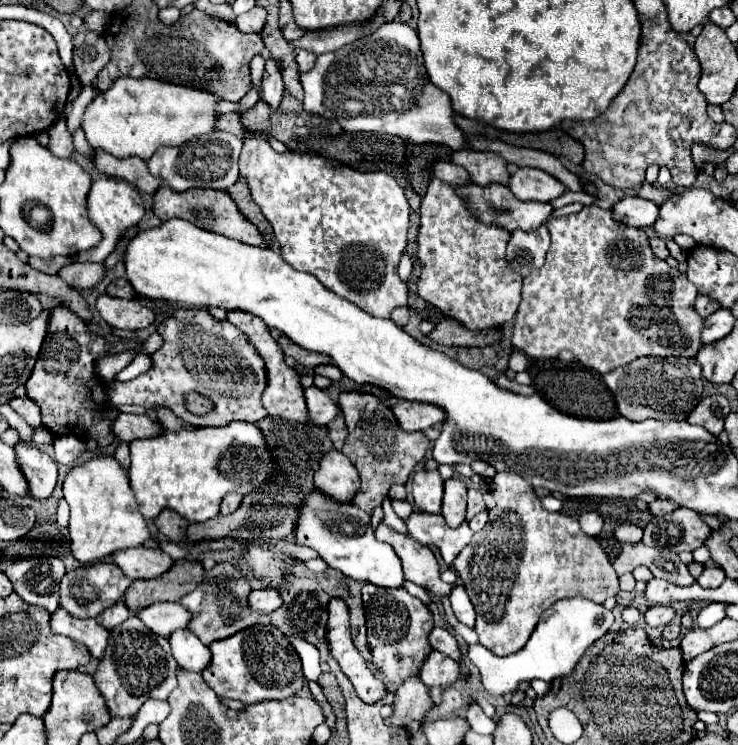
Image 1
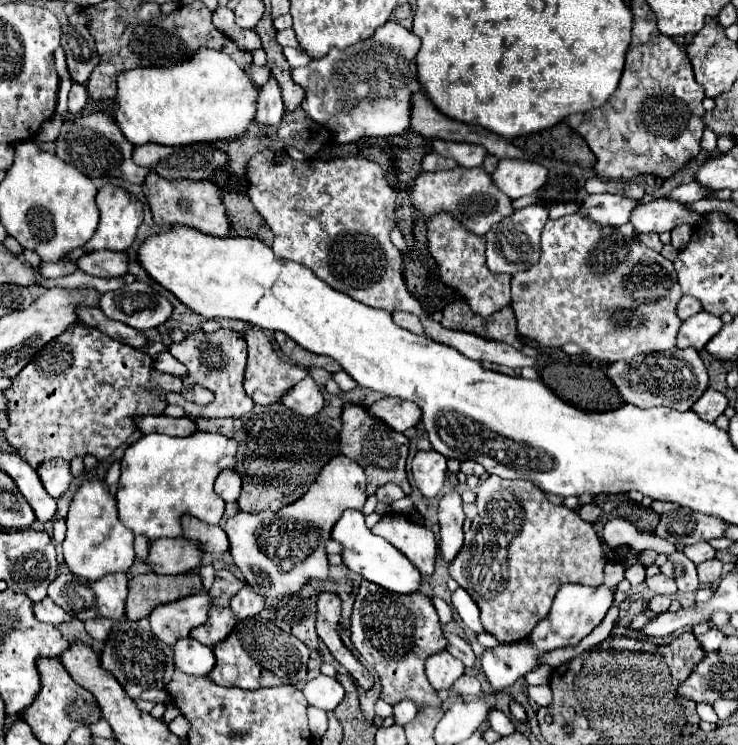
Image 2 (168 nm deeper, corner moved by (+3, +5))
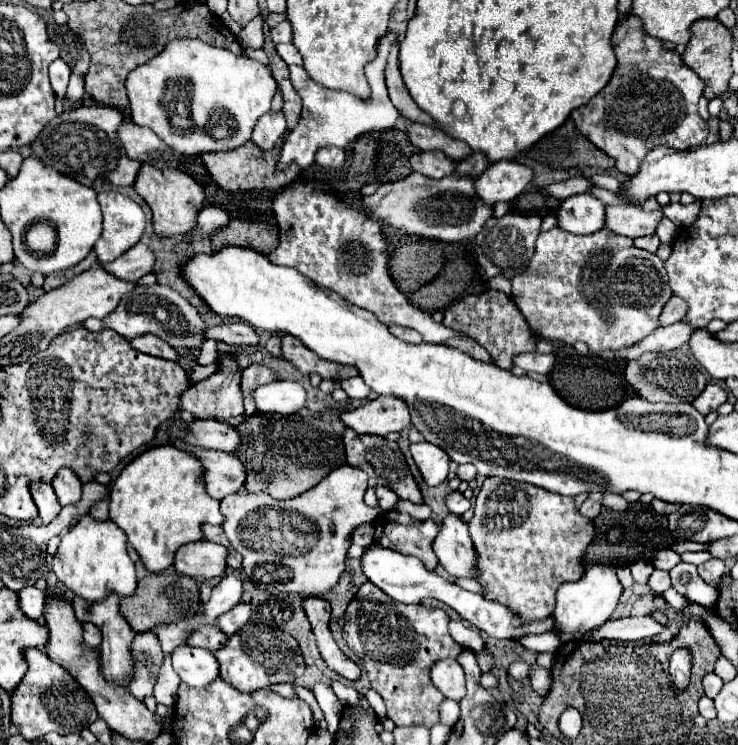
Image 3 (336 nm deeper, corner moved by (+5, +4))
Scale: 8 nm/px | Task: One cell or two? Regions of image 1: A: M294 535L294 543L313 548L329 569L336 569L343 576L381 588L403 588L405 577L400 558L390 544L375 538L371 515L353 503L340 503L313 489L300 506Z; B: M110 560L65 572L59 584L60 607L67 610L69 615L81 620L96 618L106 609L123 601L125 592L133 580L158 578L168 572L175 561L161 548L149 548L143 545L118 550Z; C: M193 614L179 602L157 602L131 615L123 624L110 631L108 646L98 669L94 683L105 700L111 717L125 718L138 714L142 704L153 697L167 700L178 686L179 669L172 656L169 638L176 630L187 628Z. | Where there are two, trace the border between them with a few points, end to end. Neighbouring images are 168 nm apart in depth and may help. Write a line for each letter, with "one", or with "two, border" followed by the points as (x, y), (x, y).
A: one
B: two, border (110, 561), (114, 562), (132, 580)
C: two, border (137, 615), (152, 631), (168, 639)

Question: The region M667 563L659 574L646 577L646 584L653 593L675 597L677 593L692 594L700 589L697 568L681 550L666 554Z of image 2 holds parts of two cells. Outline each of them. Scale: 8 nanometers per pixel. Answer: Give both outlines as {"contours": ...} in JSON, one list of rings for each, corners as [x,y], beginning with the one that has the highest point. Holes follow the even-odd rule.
{"contours":[[[[681,550],[666,554],[667,563],[660,567],[661,574],[664,574],[676,582],[679,593],[692,594],[700,589],[697,568],[693,561],[689,560]]],[[[659,573],[652,577],[646,577],[646,582],[649,589],[656,594],[675,597],[679,593],[674,579],[670,579],[670,577],[666,577],[664,574]]]]}

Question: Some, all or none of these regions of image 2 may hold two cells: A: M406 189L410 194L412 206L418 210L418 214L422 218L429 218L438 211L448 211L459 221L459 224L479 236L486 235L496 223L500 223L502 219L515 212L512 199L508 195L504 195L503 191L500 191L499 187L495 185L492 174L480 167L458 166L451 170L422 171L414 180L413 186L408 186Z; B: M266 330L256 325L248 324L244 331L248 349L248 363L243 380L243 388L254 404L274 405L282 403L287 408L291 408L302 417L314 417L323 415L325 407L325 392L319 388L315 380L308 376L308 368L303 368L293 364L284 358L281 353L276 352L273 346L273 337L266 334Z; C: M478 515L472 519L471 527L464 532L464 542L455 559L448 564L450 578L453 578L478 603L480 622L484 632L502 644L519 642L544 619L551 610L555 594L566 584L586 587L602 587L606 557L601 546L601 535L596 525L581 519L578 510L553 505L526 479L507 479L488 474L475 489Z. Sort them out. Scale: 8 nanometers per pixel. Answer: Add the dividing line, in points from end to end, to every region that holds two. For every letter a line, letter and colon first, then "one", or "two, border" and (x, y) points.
A: one
B: two, border (307, 375), (282, 396), (282, 402)
C: one

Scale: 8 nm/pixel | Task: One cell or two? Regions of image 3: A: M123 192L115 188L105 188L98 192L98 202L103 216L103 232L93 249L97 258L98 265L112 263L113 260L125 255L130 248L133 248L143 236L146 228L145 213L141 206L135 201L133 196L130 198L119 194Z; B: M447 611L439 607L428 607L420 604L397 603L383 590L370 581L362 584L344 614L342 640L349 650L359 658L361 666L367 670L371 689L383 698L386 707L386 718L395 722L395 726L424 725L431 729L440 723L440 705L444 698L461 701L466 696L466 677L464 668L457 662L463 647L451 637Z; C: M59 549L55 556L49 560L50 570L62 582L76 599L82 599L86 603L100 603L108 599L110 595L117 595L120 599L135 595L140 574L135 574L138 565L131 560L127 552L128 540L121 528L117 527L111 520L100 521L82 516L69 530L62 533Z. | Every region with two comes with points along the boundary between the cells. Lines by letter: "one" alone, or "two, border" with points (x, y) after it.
A: one
B: two, border (455, 659), (439, 659), (429, 670), (429, 677), (432, 683), (444, 697)
C: one

